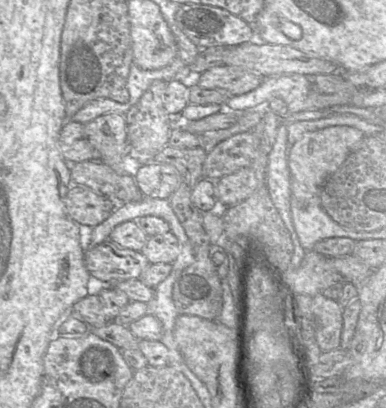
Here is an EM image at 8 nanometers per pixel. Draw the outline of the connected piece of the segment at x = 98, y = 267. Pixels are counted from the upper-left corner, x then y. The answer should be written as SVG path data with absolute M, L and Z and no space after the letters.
M107 240L84 252L84 265L96 281L117 283L138 279L150 264L141 252L122 248Z

